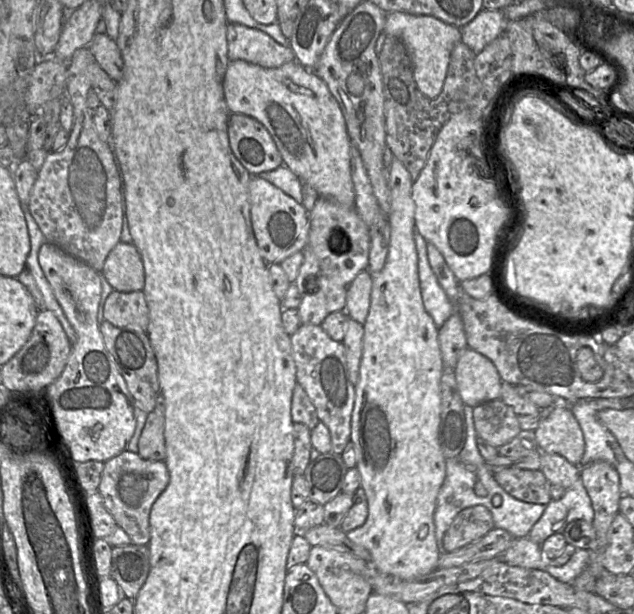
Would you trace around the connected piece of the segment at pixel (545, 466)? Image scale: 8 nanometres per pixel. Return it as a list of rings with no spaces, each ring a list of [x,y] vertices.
[[[542,452],[541,454],[540,470],[552,485],[559,485],[567,490],[581,478],[580,467],[563,456]]]

